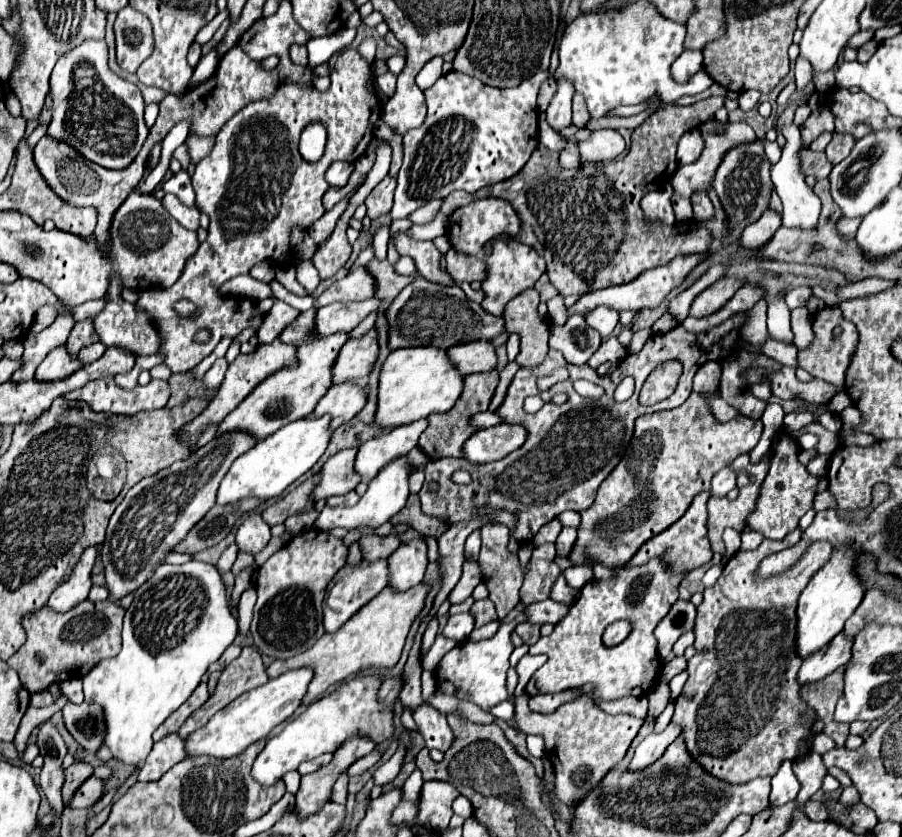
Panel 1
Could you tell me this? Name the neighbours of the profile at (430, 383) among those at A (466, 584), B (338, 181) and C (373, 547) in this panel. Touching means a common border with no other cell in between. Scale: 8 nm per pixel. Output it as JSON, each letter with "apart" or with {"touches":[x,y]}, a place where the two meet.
{"A":"apart","B":"apart","C":"apart"}

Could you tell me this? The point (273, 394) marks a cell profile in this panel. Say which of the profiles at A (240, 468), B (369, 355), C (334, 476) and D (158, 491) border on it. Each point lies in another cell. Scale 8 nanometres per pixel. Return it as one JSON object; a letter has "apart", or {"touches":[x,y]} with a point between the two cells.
{"A":{"touches":[282,426]},"B":{"touches":[336,361]},"C":"apart","D":{"touches":[241,430]}}

